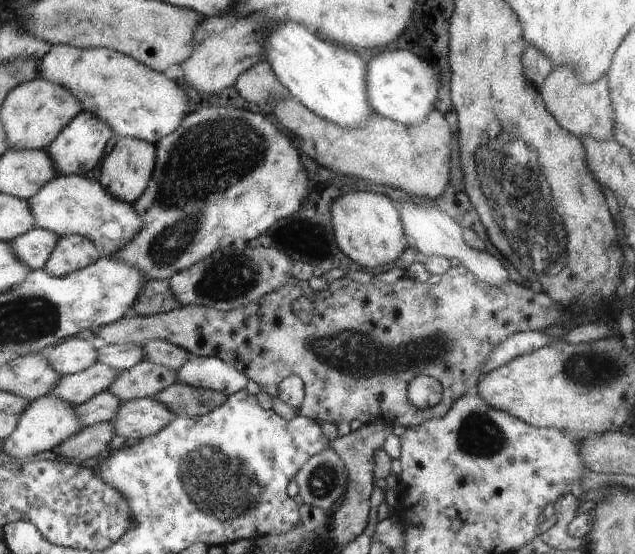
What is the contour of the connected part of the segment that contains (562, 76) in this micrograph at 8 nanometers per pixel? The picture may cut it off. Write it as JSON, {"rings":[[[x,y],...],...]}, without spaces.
{"rings":[[[553,70],[549,78],[543,82],[541,90],[543,102],[547,102],[547,110],[559,118],[559,126],[563,126],[569,134],[587,134],[587,138],[595,140],[611,140],[613,136],[613,110],[609,104],[609,92],[607,82],[595,82],[595,84],[579,84],[571,70]]]}

